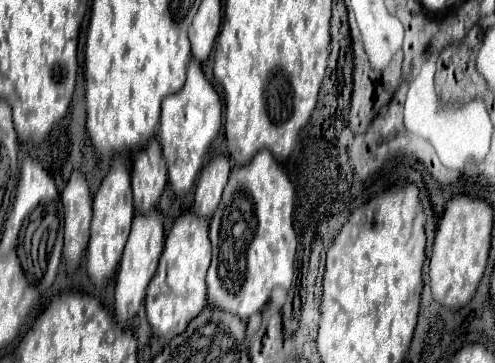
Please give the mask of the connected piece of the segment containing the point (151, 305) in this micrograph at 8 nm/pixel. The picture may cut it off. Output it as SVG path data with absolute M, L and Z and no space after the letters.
M184 212L176 218L174 226L170 228L164 252L160 256L158 270L148 284L144 308L146 318L152 332L162 338L170 340L178 332L182 332L188 322L202 312L206 306L206 270L210 266L210 240L208 240L208 220L194 216L192 212Z

